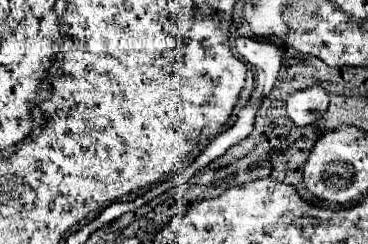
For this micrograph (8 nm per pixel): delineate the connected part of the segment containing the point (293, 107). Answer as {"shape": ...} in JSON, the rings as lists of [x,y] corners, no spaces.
{"shape":[[[320,85],[296,91],[286,99],[286,111],[296,125],[316,123],[328,111],[328,95]]]}

